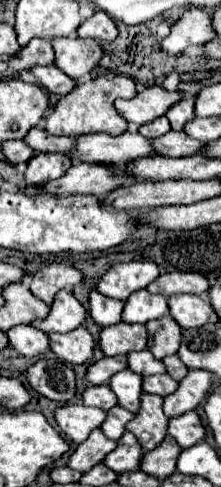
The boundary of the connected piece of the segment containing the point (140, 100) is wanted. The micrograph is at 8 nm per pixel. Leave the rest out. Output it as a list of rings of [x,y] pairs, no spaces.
[[[151,86],[139,92],[133,100],[115,102],[115,108],[127,122],[147,124],[159,116],[165,116],[167,110],[181,100],[183,100],[181,92],[169,92],[161,86]]]

